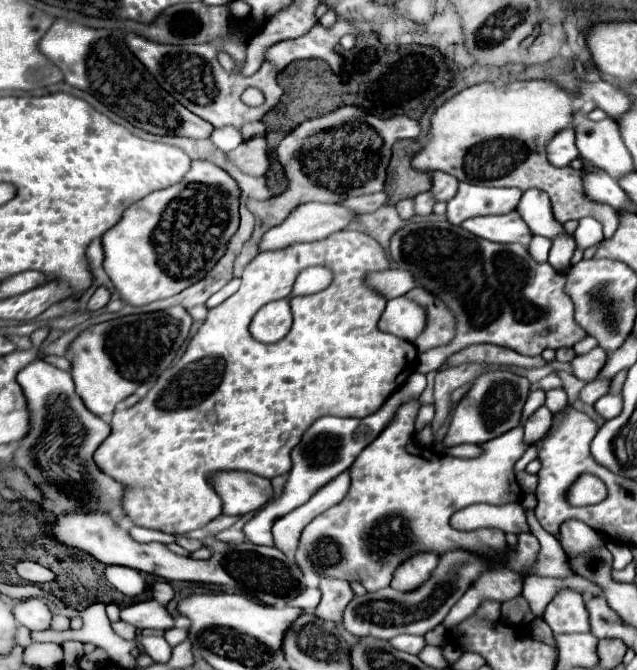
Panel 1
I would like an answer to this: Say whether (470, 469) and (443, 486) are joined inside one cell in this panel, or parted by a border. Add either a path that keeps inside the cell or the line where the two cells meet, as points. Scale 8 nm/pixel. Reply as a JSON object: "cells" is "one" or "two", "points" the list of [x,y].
{"cells":"one","points":[[458,483]]}

